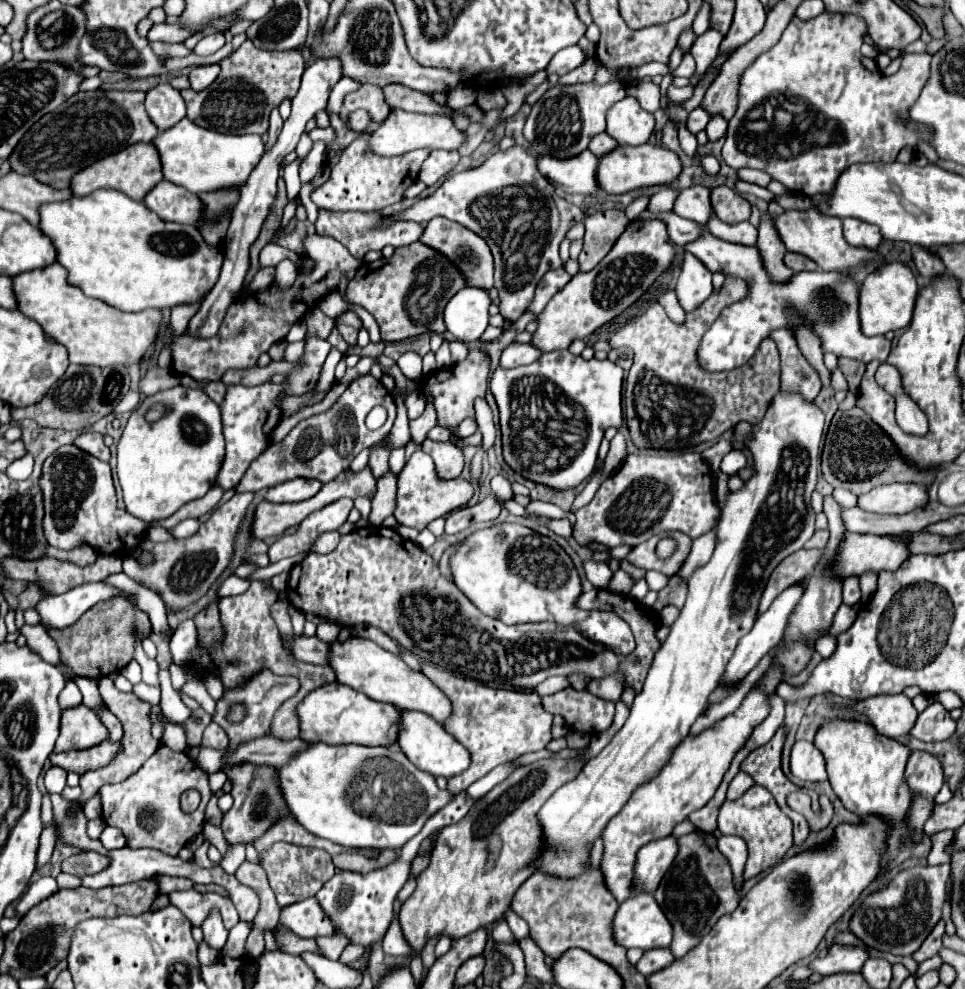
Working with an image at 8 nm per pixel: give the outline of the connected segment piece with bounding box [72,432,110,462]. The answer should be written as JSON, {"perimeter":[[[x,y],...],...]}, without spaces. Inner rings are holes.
{"perimeter":[[[84,432],[72,444],[78,446],[80,450],[84,450],[84,452],[96,456],[102,462],[108,462],[110,460],[110,450],[104,446],[102,434],[98,434],[98,432]]]}

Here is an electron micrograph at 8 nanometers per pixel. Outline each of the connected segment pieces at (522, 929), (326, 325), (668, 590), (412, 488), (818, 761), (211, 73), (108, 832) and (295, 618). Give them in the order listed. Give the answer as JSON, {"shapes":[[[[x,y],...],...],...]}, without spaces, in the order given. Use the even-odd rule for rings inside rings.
{"shapes":[[[[508,908],[508,910],[506,910],[504,918],[506,918],[506,922],[508,922],[508,926],[510,926],[512,934],[514,934],[518,940],[520,940],[520,938],[524,938],[524,936],[528,936],[528,924],[526,924],[520,916],[516,916],[516,912],[512,914],[512,908]]],[[[314,308],[306,314],[308,318],[308,334],[316,334],[320,338],[328,338],[336,328],[336,318],[328,318],[320,308]]],[[[672,576],[670,582],[674,582],[674,588],[672,588],[672,586],[666,586],[666,588],[658,594],[658,600],[656,600],[654,606],[652,606],[652,612],[658,614],[664,606],[676,606],[676,608],[682,608],[682,606],[684,606],[686,588],[680,588],[680,576]]],[[[418,449],[406,462],[404,468],[397,476],[396,508],[394,518],[402,526],[410,526],[416,530],[424,530],[432,520],[446,516],[448,512],[462,508],[468,504],[468,500],[474,496],[472,482],[464,478],[442,482],[436,478],[434,462],[432,458]]],[[[798,740],[792,746],[790,772],[796,778],[806,780],[806,782],[824,782],[824,780],[828,780],[824,756],[820,754],[820,750],[814,748],[812,742],[806,742],[806,740]]],[[[208,64],[208,66],[194,66],[188,74],[190,78],[190,88],[192,90],[204,90],[208,84],[212,84],[216,80],[216,76],[220,74],[220,66],[218,64]]],[[[106,826],[104,832],[100,834],[100,842],[106,850],[114,850],[114,848],[124,848],[126,846],[126,840],[124,840],[124,834],[112,826]]],[[[291,606],[289,608],[289,615],[295,635],[303,635],[304,625],[306,623],[305,614],[302,611]]]]}

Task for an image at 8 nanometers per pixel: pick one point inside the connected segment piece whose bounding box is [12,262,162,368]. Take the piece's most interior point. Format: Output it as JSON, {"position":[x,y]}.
{"position":[95,334]}

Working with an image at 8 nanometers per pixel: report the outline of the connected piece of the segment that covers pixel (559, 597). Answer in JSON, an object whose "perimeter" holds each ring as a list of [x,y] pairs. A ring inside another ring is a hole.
{"perimeter":[[[496,524],[476,530],[460,542],[450,560],[454,584],[488,616],[504,624],[554,622],[574,626],[590,640],[604,644],[618,654],[634,650],[634,636],[624,620],[612,612],[586,612],[574,606],[582,594],[580,576],[570,556],[548,536],[522,524]]]}

